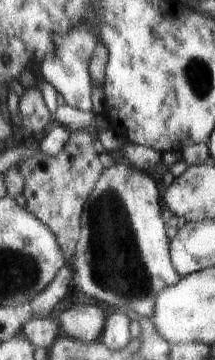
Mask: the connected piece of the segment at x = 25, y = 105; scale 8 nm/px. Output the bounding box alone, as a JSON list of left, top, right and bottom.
[19,88,53,134]

